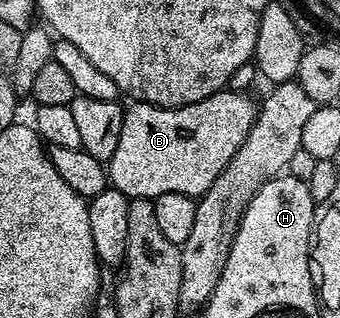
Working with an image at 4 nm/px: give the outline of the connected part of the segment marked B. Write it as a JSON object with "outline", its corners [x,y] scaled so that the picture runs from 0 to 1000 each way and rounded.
{"outline":[[[659,277],[638,286],[626,302],[615,302],[603,314],[579,314],[568,327],[544,327],[541,333],[453,333],[435,321],[388,318],[382,330],[365,343],[362,387],[356,390],[356,443],[344,453],[344,478],[332,478],[321,513],[321,572],[335,594],[371,610],[376,626],[391,623],[438,623],[453,629],[462,616],[485,616],[485,604],[532,604],[565,616],[591,616],[626,579],[626,566],[638,566],[638,553],[650,553],[650,541],[668,531],[668,519],[685,503],[685,491],[709,465],[709,453],[721,453],[721,428],[732,428],[732,415],[750,387],[756,355],[753,311],[738,311],[741,299],[726,289],[706,289],[676,277]]]}

